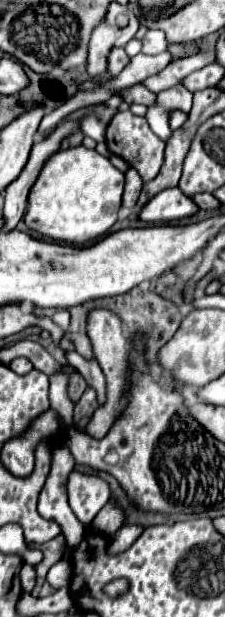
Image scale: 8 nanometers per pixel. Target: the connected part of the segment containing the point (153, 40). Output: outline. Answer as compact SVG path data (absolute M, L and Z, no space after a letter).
M148 30L142 42L144 42L142 46L144 54L160 54L170 48L170 42L166 42L166 34L162 34L162 30Z

